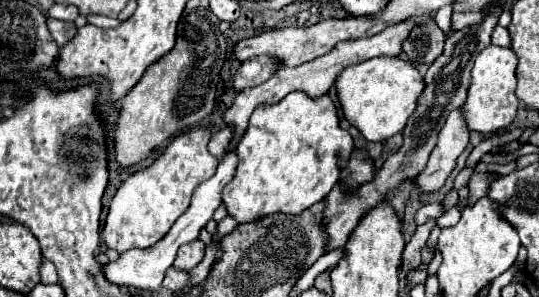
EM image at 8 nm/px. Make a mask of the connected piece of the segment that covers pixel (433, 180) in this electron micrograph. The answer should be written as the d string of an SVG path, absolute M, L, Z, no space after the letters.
M461 107L447 117L445 127L439 131L439 143L433 149L427 167L419 173L415 181L421 187L421 191L437 191L443 187L445 179L453 171L455 161L463 153L467 143L469 143L469 129Z

